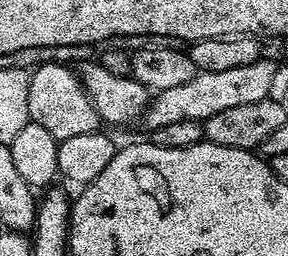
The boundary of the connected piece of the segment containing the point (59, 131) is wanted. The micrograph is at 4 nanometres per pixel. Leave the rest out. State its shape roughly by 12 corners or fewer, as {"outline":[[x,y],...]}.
{"outline":[[32,69],[29,122],[59,141],[102,126],[78,72]]}

